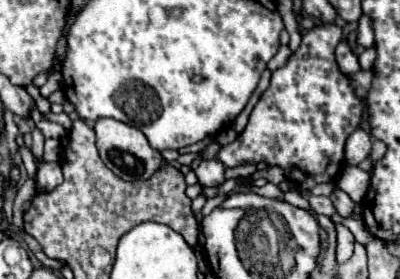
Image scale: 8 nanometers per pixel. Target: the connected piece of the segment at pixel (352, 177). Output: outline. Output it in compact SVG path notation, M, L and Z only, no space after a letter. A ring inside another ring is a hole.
M344 165L340 175L336 177L336 183L344 193L348 193L348 197L354 203L362 203L366 191L370 187L370 173L362 171L360 167L354 167L354 165Z

